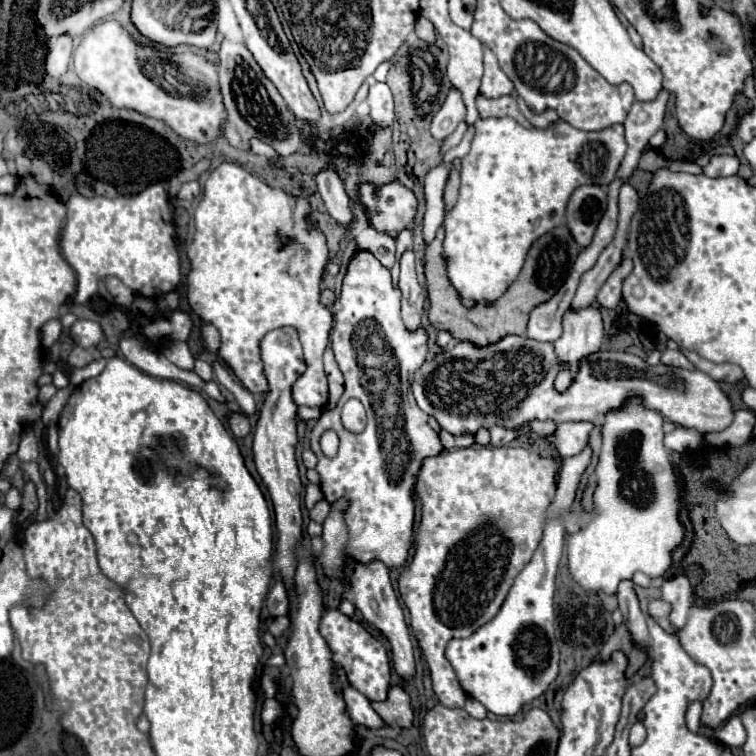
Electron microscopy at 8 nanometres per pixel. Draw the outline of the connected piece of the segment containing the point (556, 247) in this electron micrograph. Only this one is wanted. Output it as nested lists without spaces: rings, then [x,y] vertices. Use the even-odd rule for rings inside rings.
[[[441,225],[435,239],[431,241],[431,245],[425,251],[425,261],[427,261],[425,279],[427,279],[427,289],[429,289],[429,301],[431,301],[427,317],[437,329],[447,329],[453,333],[455,339],[459,339],[459,341],[467,339],[481,347],[495,343],[497,339],[501,339],[505,335],[523,335],[525,327],[527,327],[529,311],[535,305],[553,297],[553,293],[567,279],[571,265],[579,253],[579,245],[577,245],[577,241],[573,241],[569,227],[559,225],[557,229],[551,229],[549,233],[545,233],[531,245],[521,275],[495,303],[477,301],[477,305],[465,307],[465,305],[461,305],[461,297],[457,297],[457,289],[453,289],[453,285],[449,285],[449,277],[445,277],[445,257],[441,257],[443,239],[445,239],[445,227]]]

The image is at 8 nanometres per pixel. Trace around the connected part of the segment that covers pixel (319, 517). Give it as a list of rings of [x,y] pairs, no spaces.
[[[325,499],[317,501],[317,503],[315,503],[315,507],[313,507],[313,511],[311,511],[309,515],[311,515],[311,519],[313,519],[313,521],[323,523],[323,521],[325,521],[325,517],[329,515],[329,503],[327,503]]]

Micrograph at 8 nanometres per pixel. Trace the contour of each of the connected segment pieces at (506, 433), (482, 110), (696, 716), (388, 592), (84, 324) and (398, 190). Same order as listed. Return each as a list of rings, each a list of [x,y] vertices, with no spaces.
[[[493,427],[491,429],[491,445],[493,447],[505,447],[509,443],[513,443],[517,437],[523,437],[527,435],[529,429],[519,429],[519,431],[509,431],[509,429],[503,429],[503,427]]]
[[[477,95],[477,109],[479,109],[479,117],[481,119],[489,119],[489,117],[513,117],[519,125],[523,127],[533,127],[523,113],[517,107],[515,97],[505,95],[505,97],[497,97],[497,99],[485,99],[483,95]]]
[[[693,701],[687,709],[687,727],[689,731],[697,733],[701,729],[701,701]]]
[[[373,561],[369,565],[361,565],[357,563],[355,573],[351,577],[351,591],[347,593],[347,599],[361,611],[361,615],[365,617],[367,623],[375,625],[391,643],[391,655],[393,655],[393,667],[397,671],[397,675],[403,681],[409,681],[415,677],[415,659],[413,659],[413,647],[411,647],[411,639],[409,639],[409,629],[405,625],[405,617],[403,617],[403,609],[397,601],[397,595],[391,587],[391,579],[389,579],[389,569],[381,563],[381,561]]]
[[[77,319],[71,327],[69,327],[69,335],[71,339],[89,349],[89,347],[95,347],[101,339],[103,339],[103,331],[101,331],[101,325],[99,323],[93,323],[93,321],[85,321],[85,319]]]
[[[399,181],[385,185],[359,183],[357,193],[363,209],[369,213],[373,229],[387,233],[393,239],[397,239],[401,231],[413,229],[419,201],[417,195]]]

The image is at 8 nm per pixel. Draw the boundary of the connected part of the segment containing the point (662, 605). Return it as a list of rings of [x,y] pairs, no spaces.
[[[655,599],[655,601],[651,601],[651,605],[649,605],[649,613],[657,619],[657,623],[663,627],[663,629],[667,629],[667,631],[671,631],[671,627],[669,627],[669,623],[667,623],[667,613],[669,613],[669,605],[665,603],[665,601],[661,601],[661,599]]]

